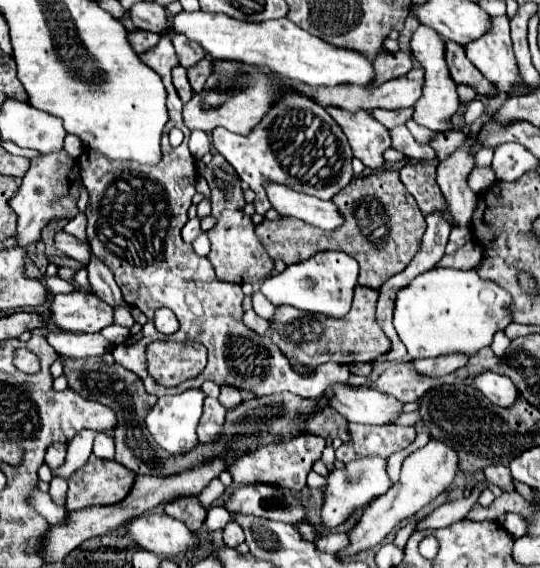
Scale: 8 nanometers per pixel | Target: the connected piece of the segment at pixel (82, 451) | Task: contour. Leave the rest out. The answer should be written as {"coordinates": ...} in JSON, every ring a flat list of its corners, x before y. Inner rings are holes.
{"coordinates":[[82,430,80,434,76,434,76,442,68,442,68,460,52,470,52,476,58,478,70,478,72,472,76,472,80,466,84,466,84,462,88,460,88,456,92,454,92,442,94,436,98,432,96,430]]}

